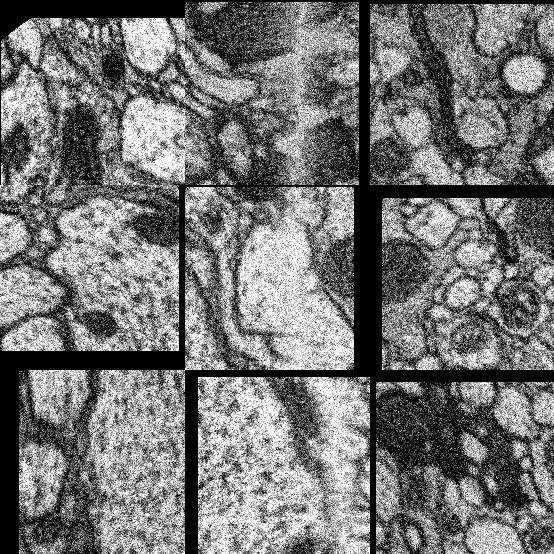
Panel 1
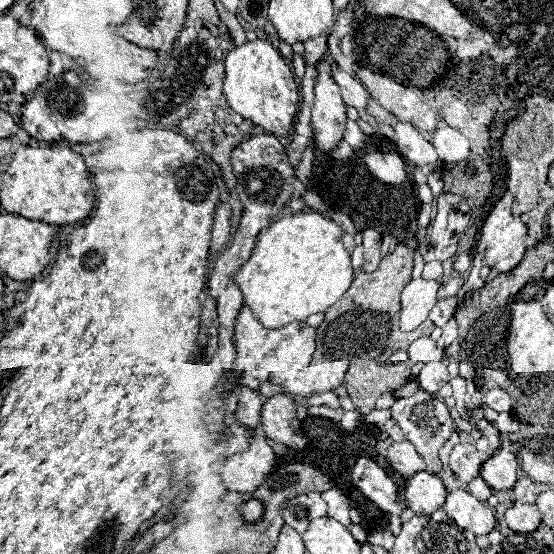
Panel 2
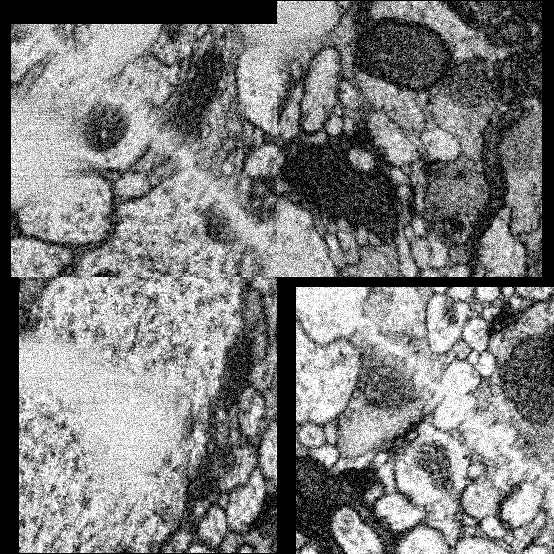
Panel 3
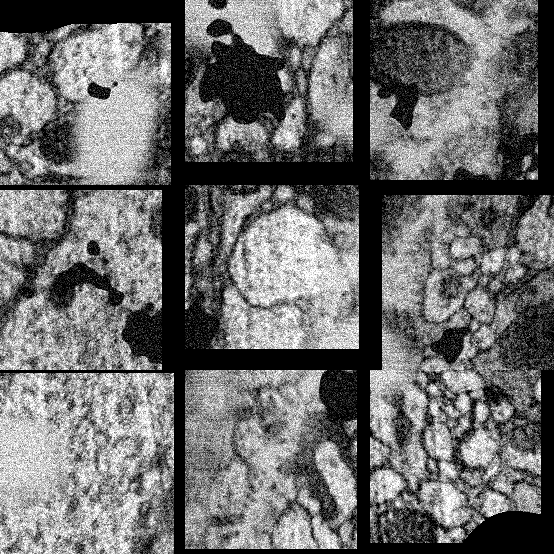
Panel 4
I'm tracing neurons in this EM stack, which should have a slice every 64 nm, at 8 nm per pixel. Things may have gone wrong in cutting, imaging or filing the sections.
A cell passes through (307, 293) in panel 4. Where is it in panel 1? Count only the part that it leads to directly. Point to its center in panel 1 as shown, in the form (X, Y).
(278, 283)

